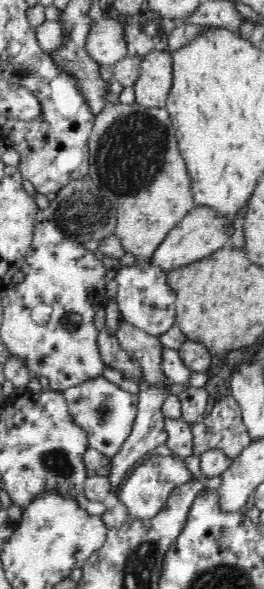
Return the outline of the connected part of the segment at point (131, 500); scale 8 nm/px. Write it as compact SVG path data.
M152 455L142 465L135 468L131 476L120 485L117 491L119 502L128 509L128 515L135 521L146 521L157 517L165 509L172 493L182 485L192 484L192 471L186 467L184 460L174 456Z

